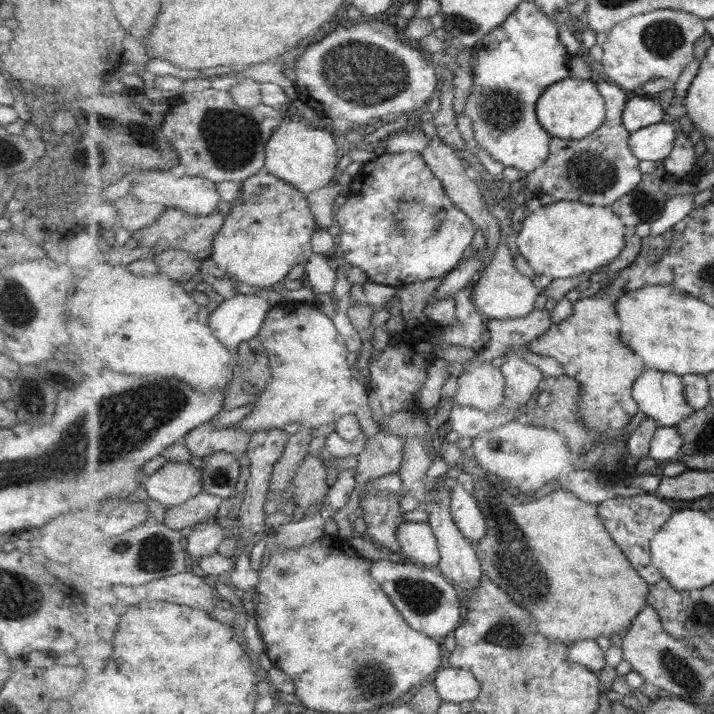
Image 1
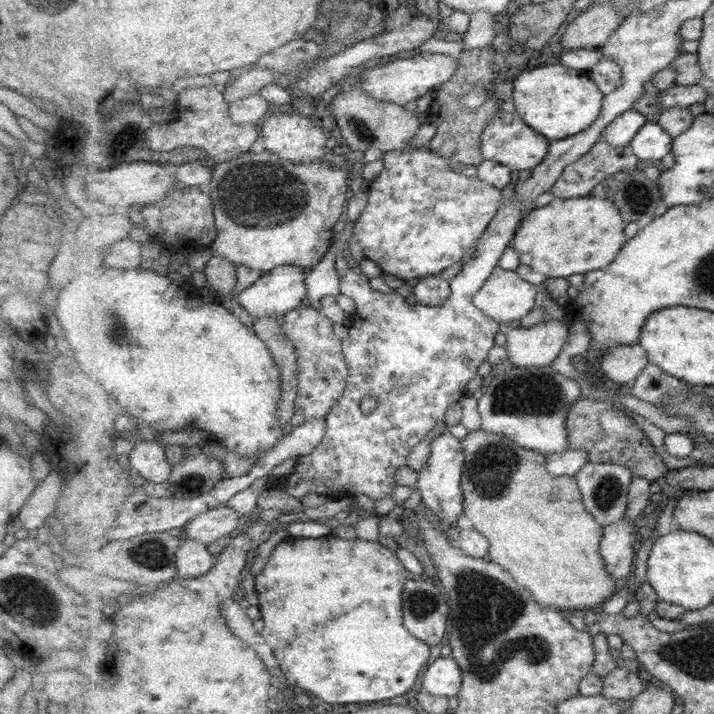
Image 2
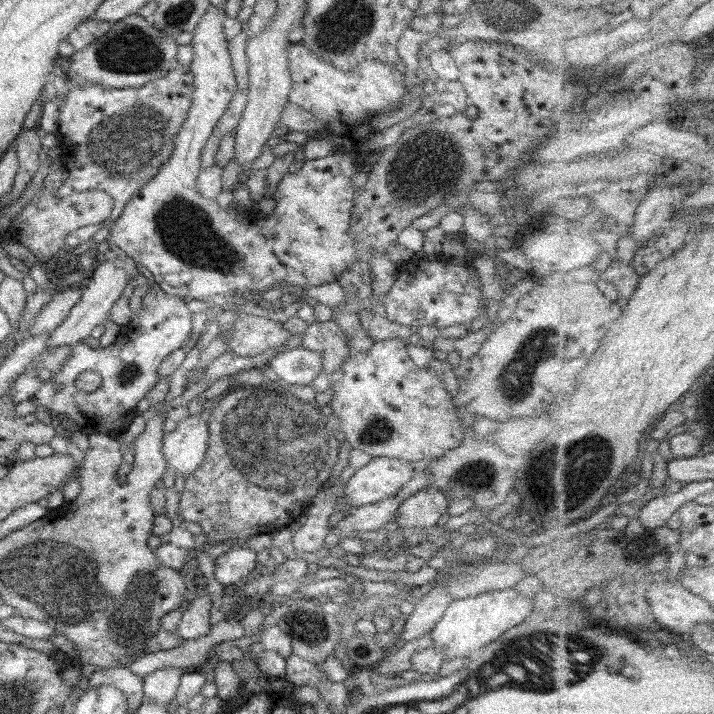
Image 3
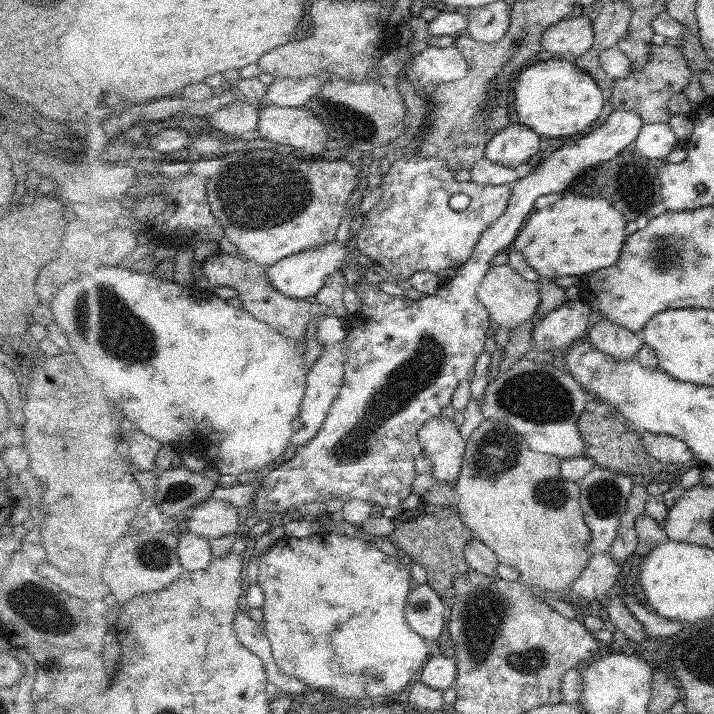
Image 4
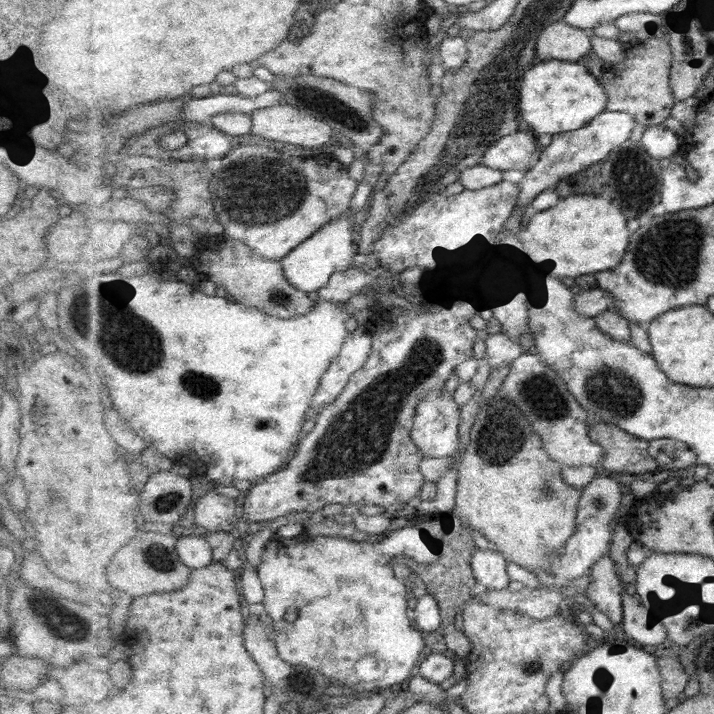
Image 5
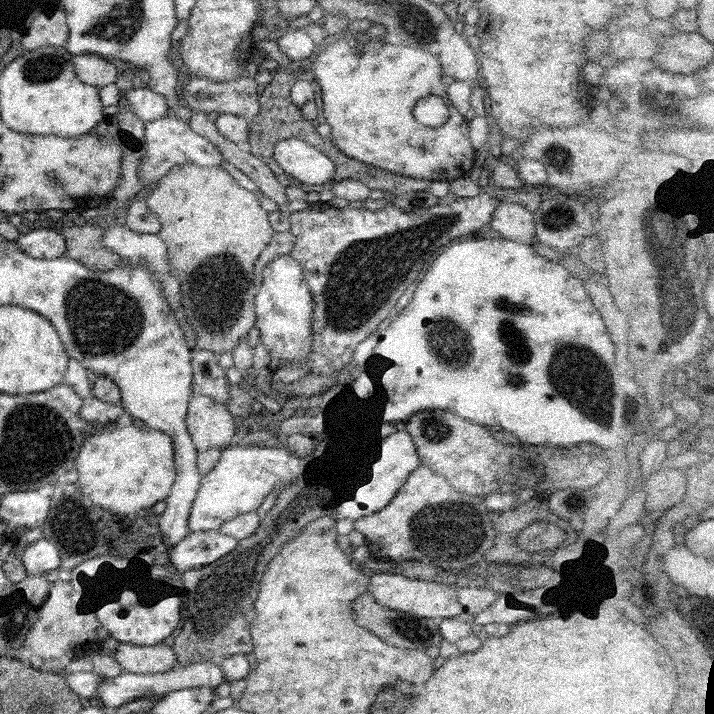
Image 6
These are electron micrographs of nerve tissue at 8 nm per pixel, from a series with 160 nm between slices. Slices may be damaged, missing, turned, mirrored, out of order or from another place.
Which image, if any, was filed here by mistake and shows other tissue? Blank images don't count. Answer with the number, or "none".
3

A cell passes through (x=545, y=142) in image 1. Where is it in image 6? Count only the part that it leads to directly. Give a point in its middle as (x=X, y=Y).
(x=196, y=548)

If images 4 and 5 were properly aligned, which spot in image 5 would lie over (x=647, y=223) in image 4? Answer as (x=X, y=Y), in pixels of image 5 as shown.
(x=647, y=223)

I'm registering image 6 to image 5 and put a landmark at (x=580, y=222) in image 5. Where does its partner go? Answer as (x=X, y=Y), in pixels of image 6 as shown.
(x=128, y=481)

